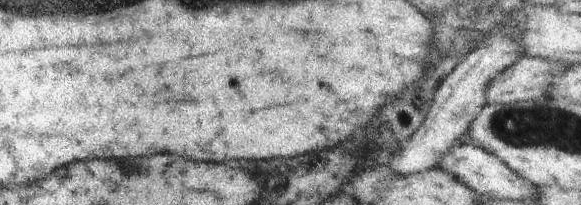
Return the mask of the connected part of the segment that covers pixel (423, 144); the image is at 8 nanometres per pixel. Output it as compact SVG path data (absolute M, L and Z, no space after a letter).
M495 34L494 36L489 36L483 45L472 47L464 57L461 57L461 60L453 68L453 71L448 73L448 75L443 78L443 81L438 85L433 96L433 103L427 112L426 121L423 121L423 123L410 135L406 143L402 144L401 149L397 154L388 156L387 165L390 167L389 172L408 174L435 168L438 159L447 150L450 150L451 146L455 145L455 143L459 143L461 135L468 131L469 126L473 119L475 119L478 111L487 103L485 95L487 84L500 71L513 65L521 55L523 55L522 47L506 34Z

